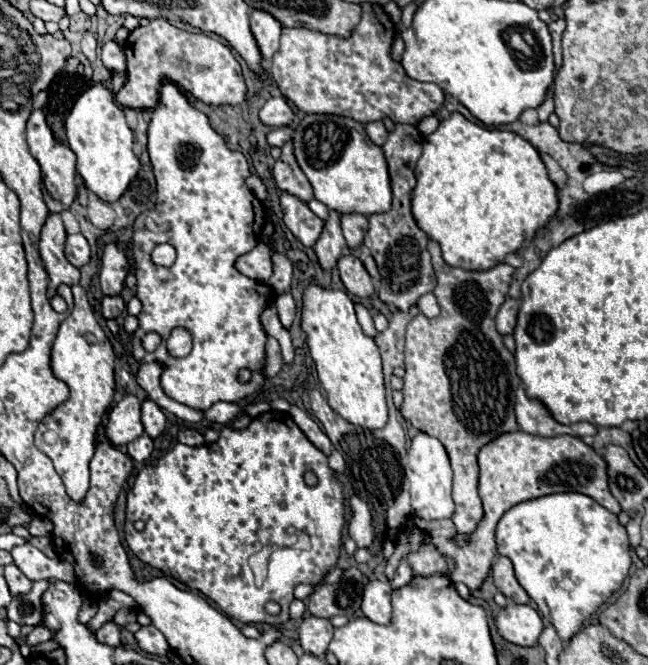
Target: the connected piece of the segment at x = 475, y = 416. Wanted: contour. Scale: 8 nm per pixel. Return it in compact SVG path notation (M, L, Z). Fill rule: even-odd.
M429 240L427 248L437 276L433 294L441 306L441 314L437 318L415 316L407 326L407 374L401 414L417 430L435 436L445 446L453 468L455 516L451 520L455 524L455 536L451 540L455 540L455 544L467 544L471 532L475 532L479 520L483 520L483 504L477 492L477 452L497 436L519 428L513 404L521 380L515 372L513 354L495 330L495 316L507 296L515 268L497 264L491 270L465 272L445 264L435 240Z

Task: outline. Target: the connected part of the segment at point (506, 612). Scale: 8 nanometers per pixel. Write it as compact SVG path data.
M509 604L503 608L495 620L499 634L517 646L535 646L539 640L539 634L543 632L543 618L539 612L525 604Z

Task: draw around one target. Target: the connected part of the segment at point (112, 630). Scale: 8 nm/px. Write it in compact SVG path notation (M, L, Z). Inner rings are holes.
M107 622L105 626L101 626L95 634L95 638L101 642L101 644L107 644L107 646L119 646L119 634L121 634L121 628L115 624L115 622Z

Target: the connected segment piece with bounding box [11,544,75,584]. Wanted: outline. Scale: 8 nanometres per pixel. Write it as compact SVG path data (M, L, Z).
M23 544L23 546L15 546L11 550L11 556L15 560L15 566L29 578L29 580L63 580L73 584L75 582L75 574L69 562L63 560L51 560L47 558L41 550L37 550L31 544Z

